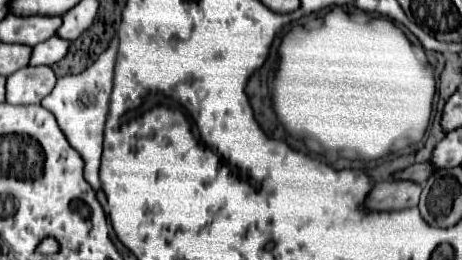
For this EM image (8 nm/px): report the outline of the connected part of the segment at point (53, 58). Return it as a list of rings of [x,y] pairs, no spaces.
[[[54,35],[46,43],[38,43],[38,47],[32,49],[32,57],[30,57],[28,65],[34,65],[34,67],[54,65],[66,55],[66,51],[68,51],[68,43]]]

